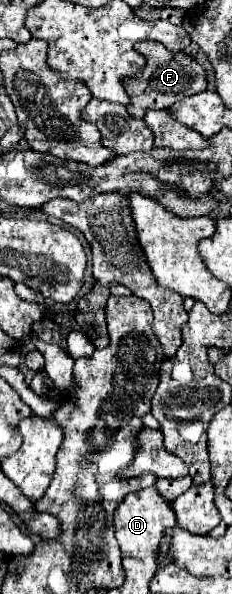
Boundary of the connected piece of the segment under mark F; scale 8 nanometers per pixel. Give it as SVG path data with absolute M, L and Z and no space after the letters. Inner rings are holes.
M139 41L137 43L137 53L141 53L147 59L147 65L143 69L139 69L135 75L125 77L123 85L127 95L133 99L133 103L137 103L137 99L141 99L145 95L145 107L143 109L167 109L173 103L181 101L183 97L195 95L205 91L207 87L207 79L205 79L205 71L203 67L189 55L185 55L183 51L179 53L171 53L165 49L165 45L157 43L157 41Z

